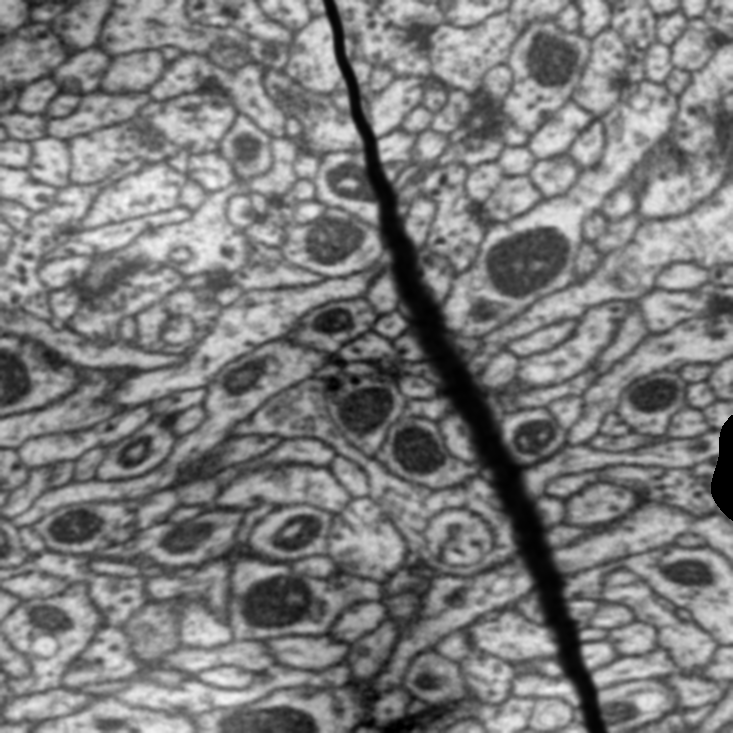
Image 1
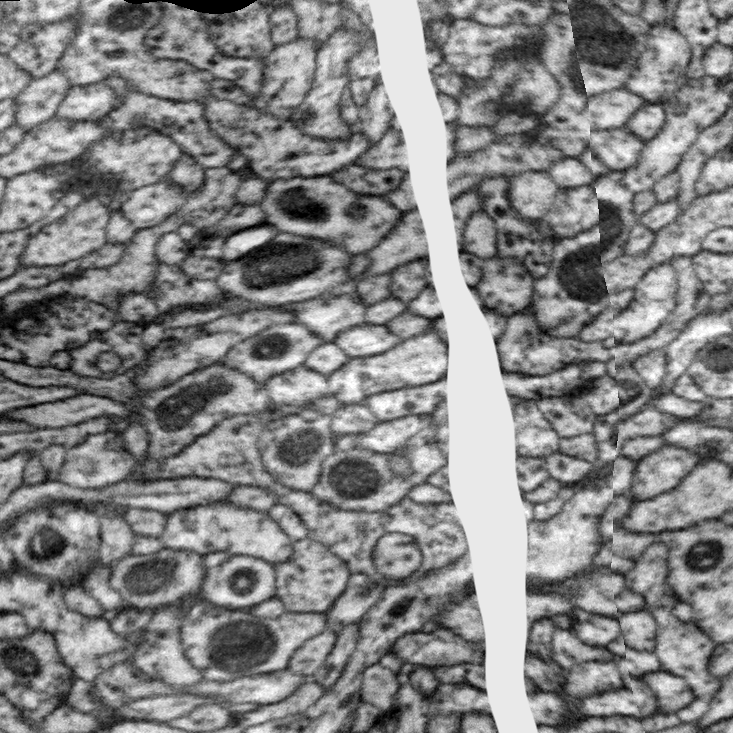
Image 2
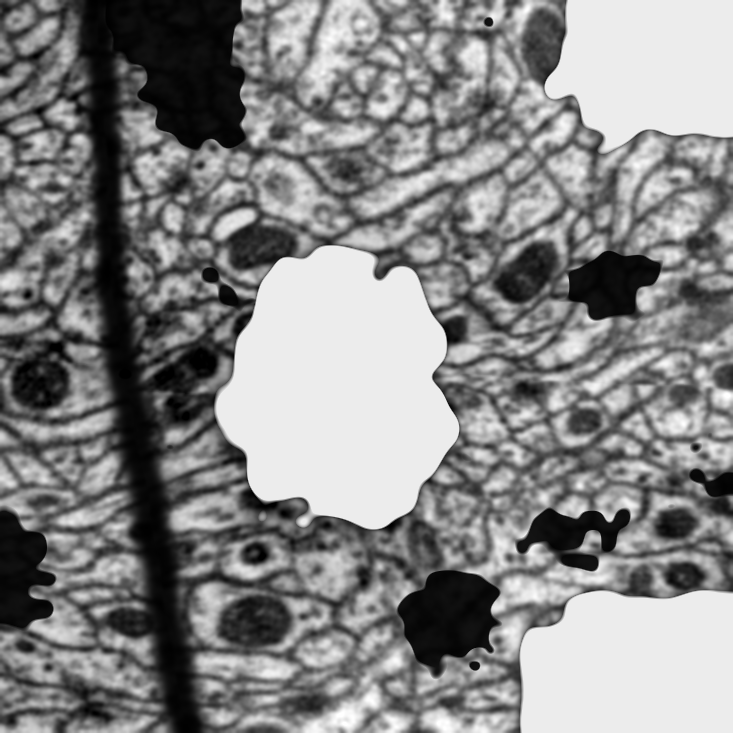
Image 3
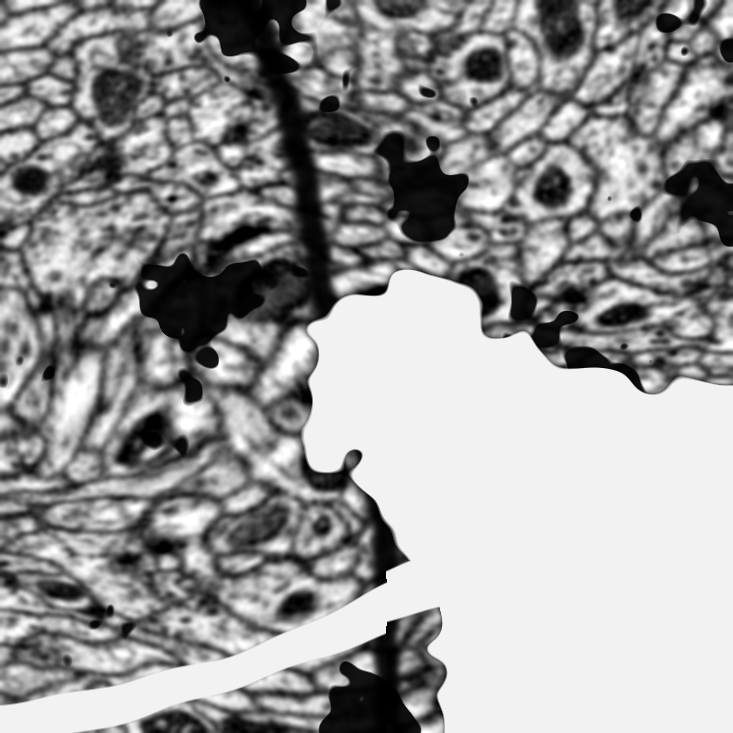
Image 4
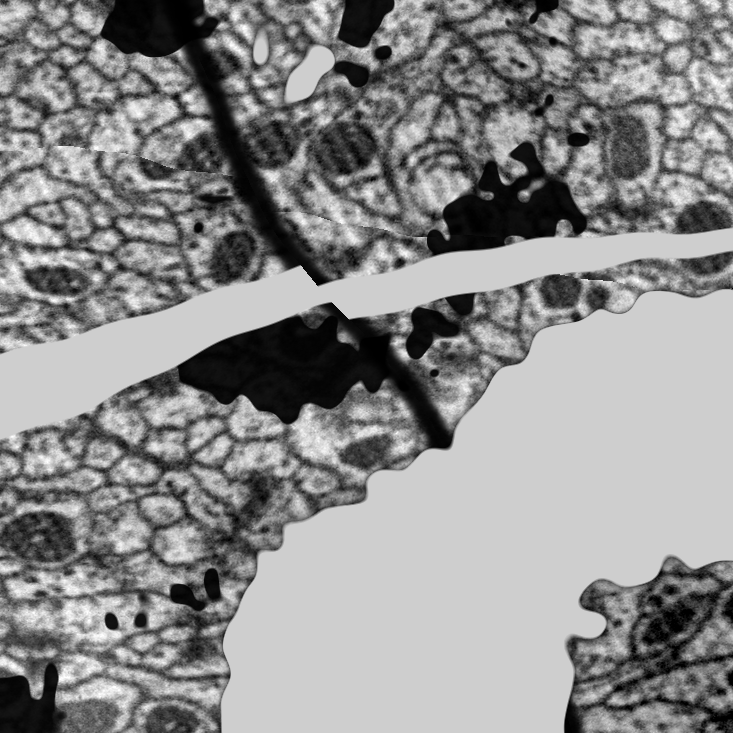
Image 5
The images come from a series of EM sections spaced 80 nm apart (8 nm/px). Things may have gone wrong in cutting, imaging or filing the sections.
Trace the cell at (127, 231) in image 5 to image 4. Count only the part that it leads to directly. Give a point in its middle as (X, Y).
(595, 247)

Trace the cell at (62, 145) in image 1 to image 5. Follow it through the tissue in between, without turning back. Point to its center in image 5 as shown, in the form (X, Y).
(683, 157)

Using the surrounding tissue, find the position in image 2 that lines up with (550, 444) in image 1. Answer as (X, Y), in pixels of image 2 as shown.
(632, 403)

